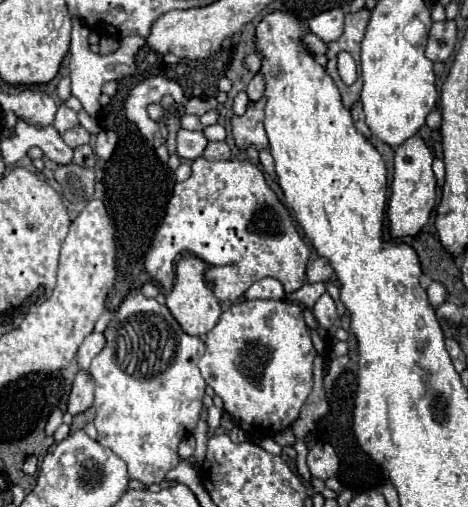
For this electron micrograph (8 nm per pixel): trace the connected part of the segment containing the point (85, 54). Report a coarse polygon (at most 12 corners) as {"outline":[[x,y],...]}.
{"outline":[[72,18],[70,78],[90,116],[100,110],[100,88],[136,72],[142,36],[126,36],[108,56],[94,54],[88,28]]}

